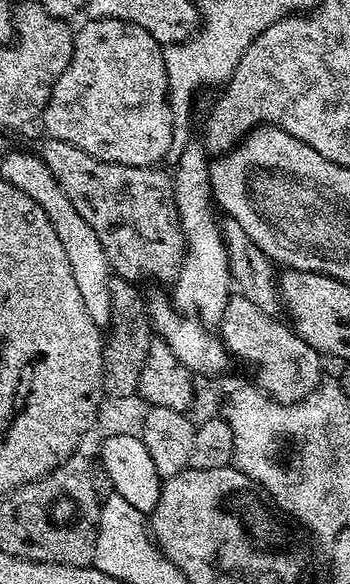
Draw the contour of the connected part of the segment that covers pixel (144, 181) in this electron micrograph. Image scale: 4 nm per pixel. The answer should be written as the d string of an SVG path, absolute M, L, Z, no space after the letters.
M44 138L38 147L38 155L42 162L46 162L54 182L62 186L62 194L70 198L70 206L74 206L74 210L86 218L86 226L94 230L96 240L108 259L108 267L115 275L133 282L175 277L186 255L186 245L184 232L180 228L180 215L176 209L174 180L169 173L167 176L163 172L163 167L139 168L106 162L86 154L86 150L78 150L78 146L70 146L70 142L51 138Z

